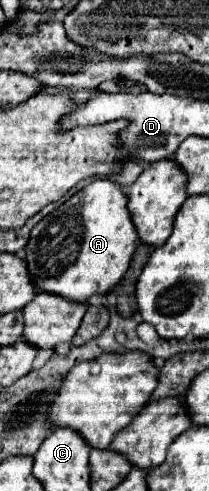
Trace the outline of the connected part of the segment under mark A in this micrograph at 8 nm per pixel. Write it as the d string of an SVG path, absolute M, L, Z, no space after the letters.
M95 179L33 227L31 239L25 247L25 263L29 277L33 279L33 287L37 287L37 293L45 291L61 295L63 299L71 299L73 303L87 303L91 295L105 295L121 281L121 277L129 269L135 241L137 231L133 229L133 221L127 209L127 197L123 195L121 185L111 179Z

